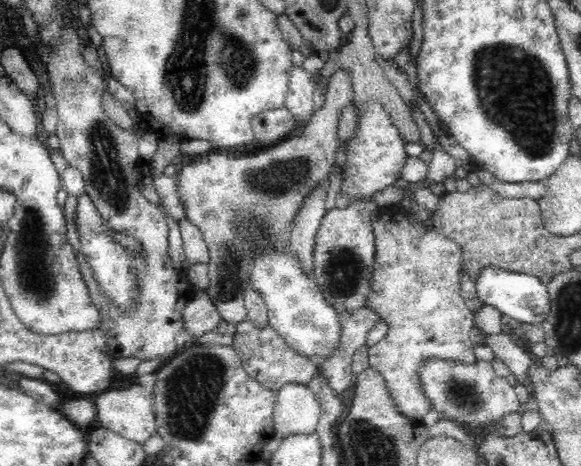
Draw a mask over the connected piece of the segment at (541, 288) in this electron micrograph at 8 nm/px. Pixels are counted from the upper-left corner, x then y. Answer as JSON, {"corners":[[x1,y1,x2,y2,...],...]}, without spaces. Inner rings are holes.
{"corners":[[482,268,478,274,478,280,474,282,476,282,478,298,484,302,484,306,498,308,506,320,514,318,514,320,520,320,522,324,542,324,552,310,548,286,538,276,506,272,500,268]]}

